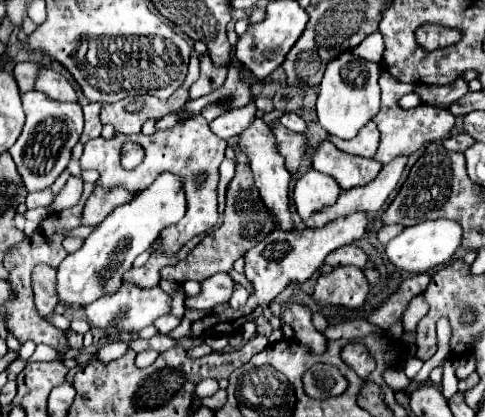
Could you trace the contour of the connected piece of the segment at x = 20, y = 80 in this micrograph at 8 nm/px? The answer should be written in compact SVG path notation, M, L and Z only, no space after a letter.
M16 62L12 68L12 76L16 78L16 84L22 92L34 88L34 78L36 78L38 64L36 62Z

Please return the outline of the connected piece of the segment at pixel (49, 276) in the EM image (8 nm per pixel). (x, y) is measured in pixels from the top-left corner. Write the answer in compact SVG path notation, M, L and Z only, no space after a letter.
M46 264L34 268L34 296L40 316L48 318L54 312L58 298L56 298L56 272Z

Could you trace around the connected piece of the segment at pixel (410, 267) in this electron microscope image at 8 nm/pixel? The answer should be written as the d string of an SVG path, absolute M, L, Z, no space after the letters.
M428 220L428 222L420 222L416 226L404 228L398 236L394 236L384 246L384 254L388 256L388 262L394 264L396 268L410 272L410 274L420 274L420 272L428 272L432 268L444 266L454 256L454 252L458 250L460 240L462 240L462 228L458 222Z

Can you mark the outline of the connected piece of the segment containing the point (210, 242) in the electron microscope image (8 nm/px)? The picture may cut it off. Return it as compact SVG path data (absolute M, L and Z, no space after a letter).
M236 164L236 174L226 190L226 210L224 210L224 222L218 230L204 236L204 240L188 252L184 260L180 260L174 266L164 266L160 270L160 276L164 280L172 282L186 282L186 280L206 280L218 272L230 272L232 264L242 258L260 238L268 236L272 230L276 230L276 220L268 214L268 208L264 202L260 202L260 194L254 186L252 170L248 164Z

